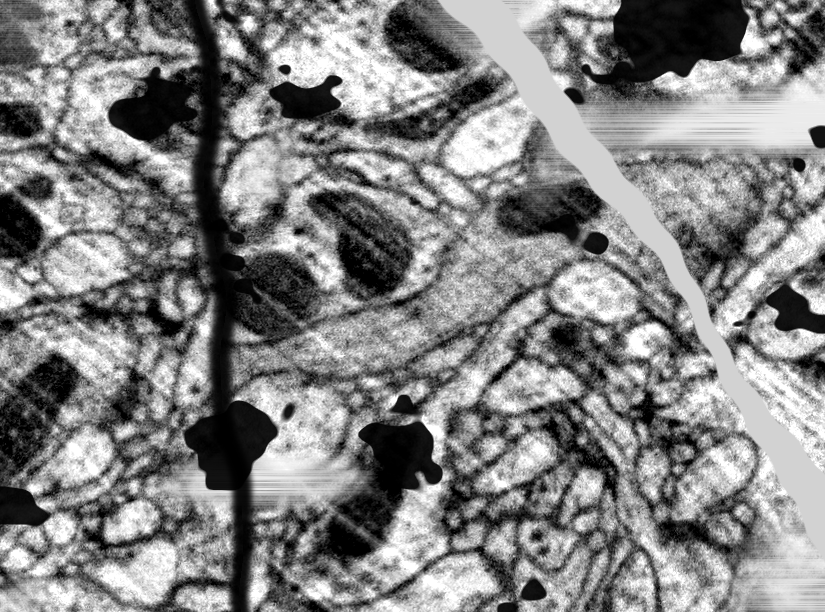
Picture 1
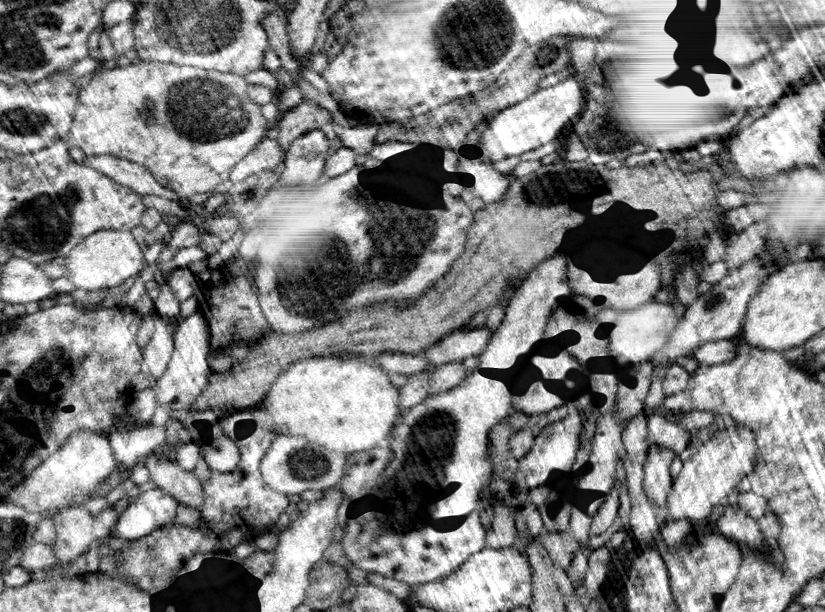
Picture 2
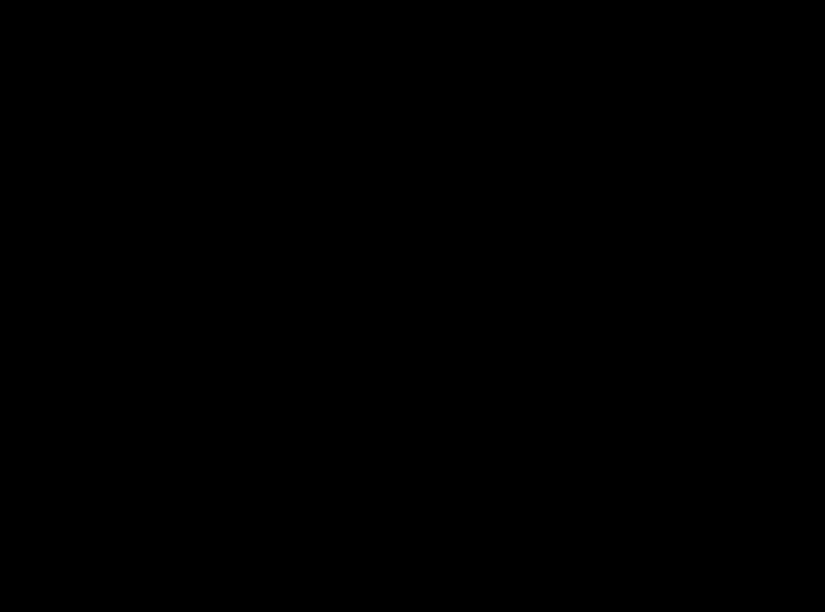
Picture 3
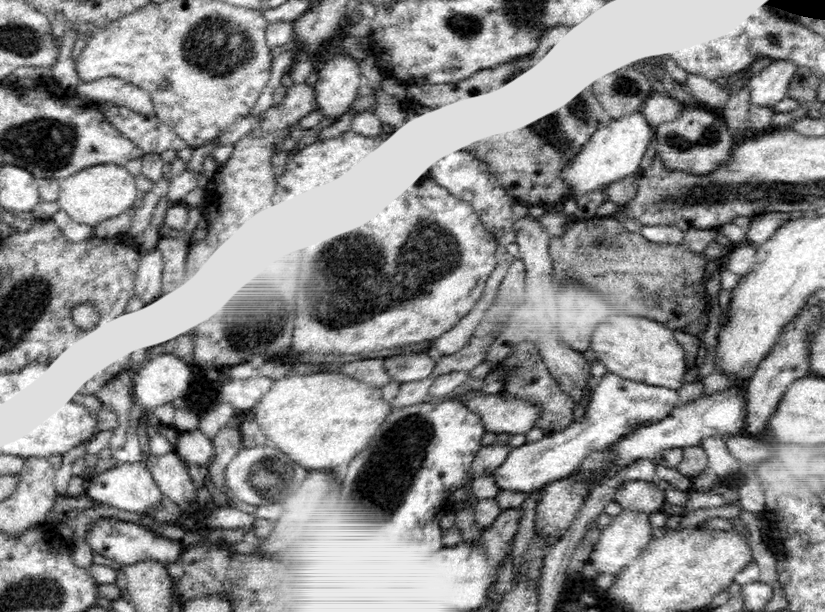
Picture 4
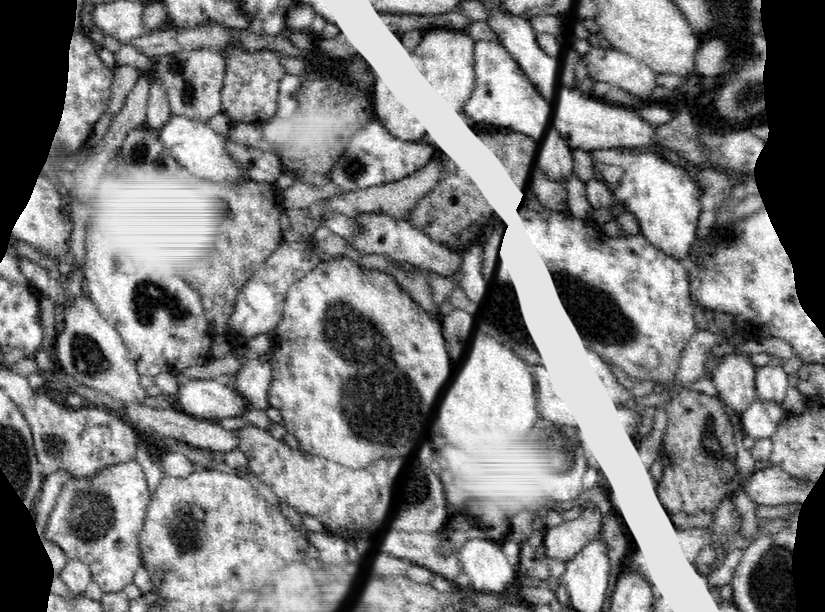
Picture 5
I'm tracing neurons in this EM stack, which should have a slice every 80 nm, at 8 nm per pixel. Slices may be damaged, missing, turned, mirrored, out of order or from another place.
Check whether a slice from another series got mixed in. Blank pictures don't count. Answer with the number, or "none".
none

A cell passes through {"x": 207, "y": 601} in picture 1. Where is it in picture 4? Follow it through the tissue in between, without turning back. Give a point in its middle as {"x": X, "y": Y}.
{"x": 127, "y": 543}

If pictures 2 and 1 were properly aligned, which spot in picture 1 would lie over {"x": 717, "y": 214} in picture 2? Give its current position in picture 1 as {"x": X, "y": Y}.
{"x": 723, "y": 219}

